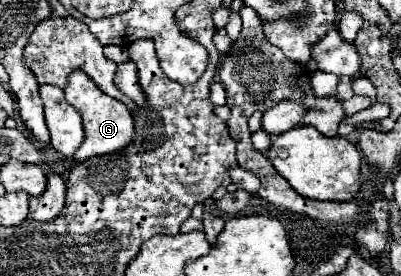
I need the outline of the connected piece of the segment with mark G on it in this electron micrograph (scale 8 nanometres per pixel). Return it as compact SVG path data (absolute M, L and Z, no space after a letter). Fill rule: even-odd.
M73 72L73 76L69 76L69 86L65 88L65 98L81 114L83 128L85 128L85 140L77 148L77 152L73 154L73 158L77 162L85 162L91 156L105 156L105 154L123 150L123 148L127 148L127 146L133 144L133 138L135 138L135 122L133 122L131 112L117 98L111 98L105 92L101 92L93 84L93 80L89 80L85 76L85 72Z

